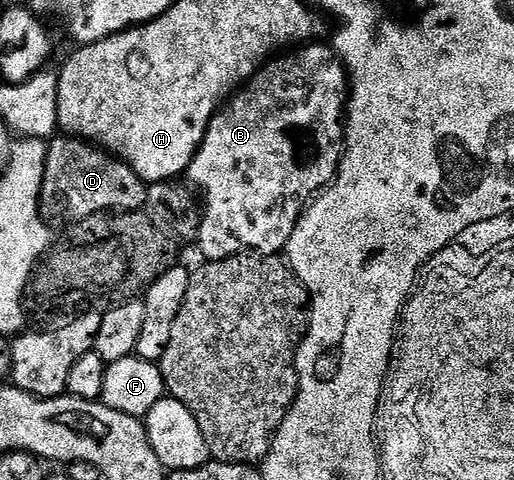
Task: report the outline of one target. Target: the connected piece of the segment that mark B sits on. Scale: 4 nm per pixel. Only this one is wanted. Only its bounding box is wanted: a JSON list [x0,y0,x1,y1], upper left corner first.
[186,45,350,260]

